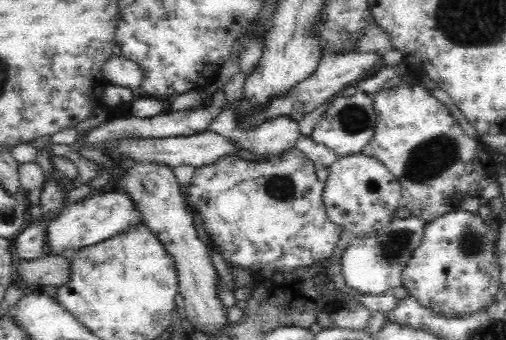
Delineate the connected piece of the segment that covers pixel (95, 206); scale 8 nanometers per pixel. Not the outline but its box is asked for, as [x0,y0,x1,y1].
[47,193,145,256]

